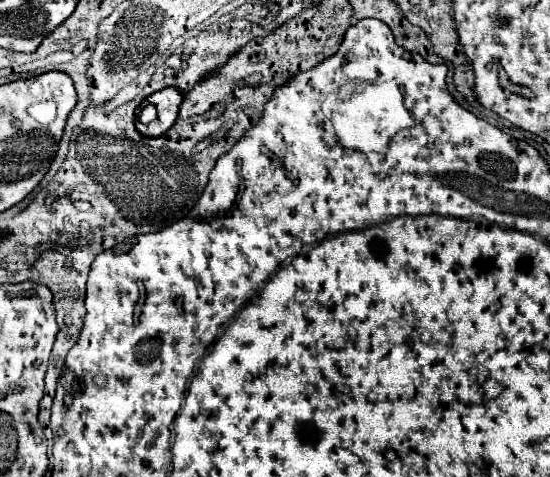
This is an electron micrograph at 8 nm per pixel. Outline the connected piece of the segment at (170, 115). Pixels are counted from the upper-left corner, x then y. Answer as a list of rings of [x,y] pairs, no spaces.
[[[161,89],[153,95],[149,95],[145,99],[145,103],[153,103],[155,109],[157,109],[157,119],[147,123],[147,125],[141,125],[137,121],[137,129],[143,137],[161,137],[177,119],[177,111],[179,111],[179,103],[181,103],[181,93],[177,89]]]

